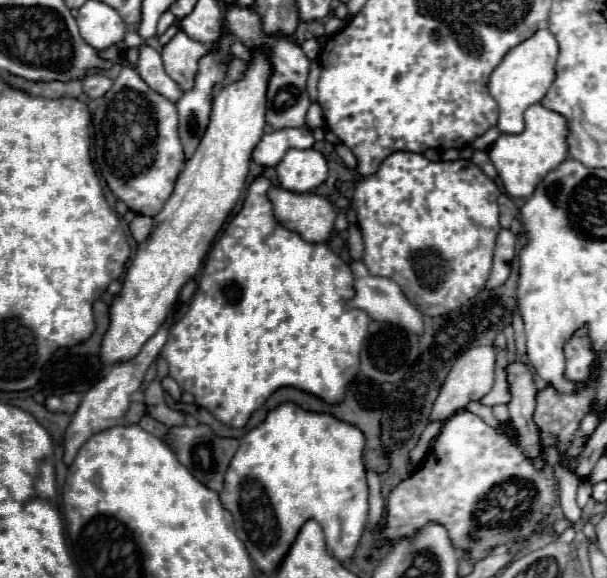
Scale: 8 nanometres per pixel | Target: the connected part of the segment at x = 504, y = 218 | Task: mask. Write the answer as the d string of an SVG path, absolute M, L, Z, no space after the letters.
M500 195L498 197L498 205L500 205L500 225L502 227L510 227L512 219L518 215L518 209L514 205L514 201L508 195Z

